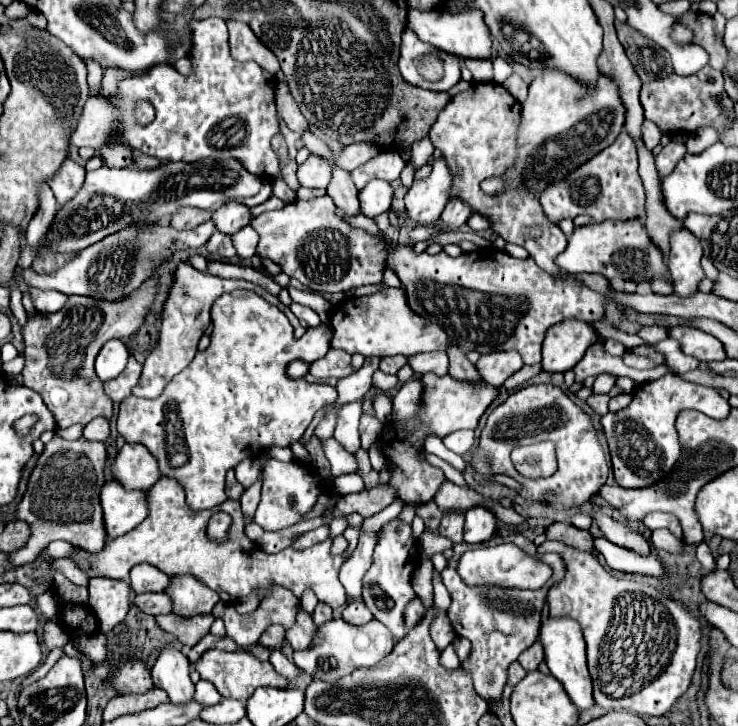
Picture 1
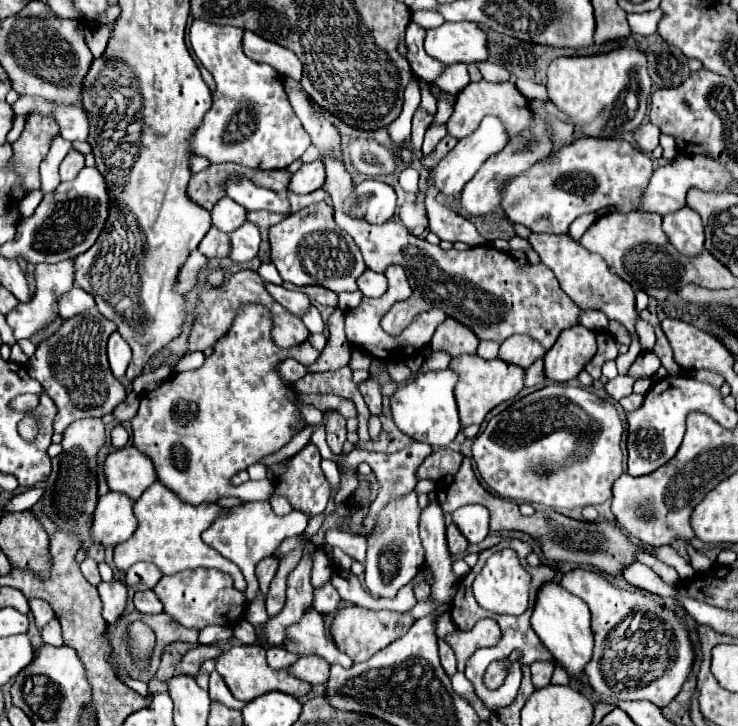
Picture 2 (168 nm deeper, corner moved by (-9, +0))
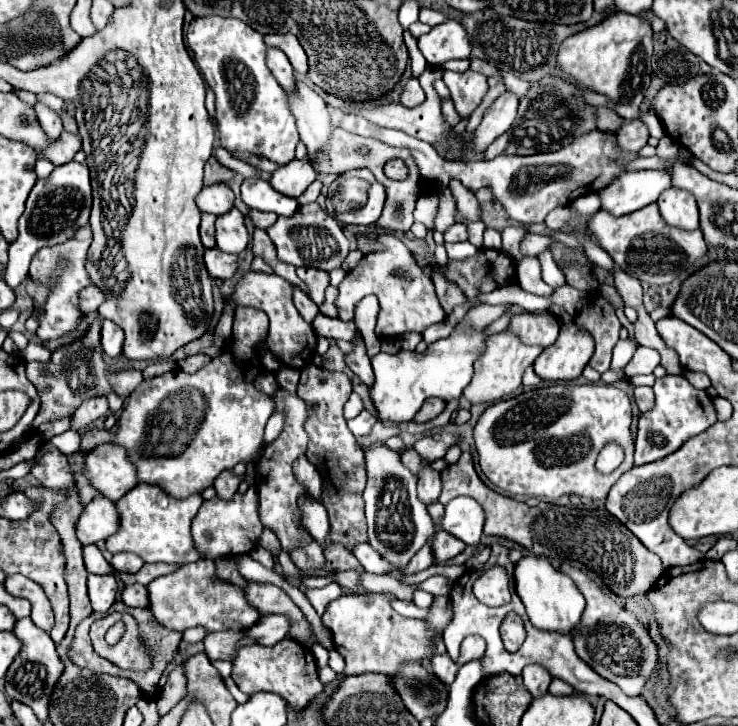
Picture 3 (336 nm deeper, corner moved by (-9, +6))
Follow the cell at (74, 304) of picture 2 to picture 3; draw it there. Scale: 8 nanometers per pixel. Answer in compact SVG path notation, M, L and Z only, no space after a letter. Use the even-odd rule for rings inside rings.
M88 286L86 290L82 290L80 294L80 306L84 314L92 314L98 310L98 306L106 300L106 294L98 288L98 286Z

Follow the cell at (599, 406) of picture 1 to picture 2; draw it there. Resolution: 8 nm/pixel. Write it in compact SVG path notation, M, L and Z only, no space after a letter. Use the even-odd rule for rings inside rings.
M616 376L614 380L608 380L604 390L610 394L610 398L614 402L618 402L620 398L632 394L632 384L634 382L636 382L636 378L632 378L632 376Z

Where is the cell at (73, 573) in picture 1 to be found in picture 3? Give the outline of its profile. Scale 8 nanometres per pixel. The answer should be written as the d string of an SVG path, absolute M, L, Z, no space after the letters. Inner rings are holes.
M84 546L84 564L86 564L86 570L92 572L92 574L112 574L112 576L118 576L112 566L104 560L104 556L100 554L100 550L96 546Z

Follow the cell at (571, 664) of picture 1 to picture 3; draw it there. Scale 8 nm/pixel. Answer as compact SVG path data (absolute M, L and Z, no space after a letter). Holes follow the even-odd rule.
M538 556L520 558L514 564L514 586L516 586L516 594L526 606L530 622L536 628L568 634L580 622L582 610L586 606L580 590L566 574L558 572L546 558L538 558Z

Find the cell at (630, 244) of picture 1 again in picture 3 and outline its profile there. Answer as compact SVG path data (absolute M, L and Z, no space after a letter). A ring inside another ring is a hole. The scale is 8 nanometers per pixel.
M658 204L644 206L642 210L620 218L606 212L596 212L590 218L590 230L598 236L602 248L614 258L618 270L624 270L640 282L648 284L670 284L682 270L696 266L698 260L706 254L702 230L698 228L688 232L668 226L658 212Z

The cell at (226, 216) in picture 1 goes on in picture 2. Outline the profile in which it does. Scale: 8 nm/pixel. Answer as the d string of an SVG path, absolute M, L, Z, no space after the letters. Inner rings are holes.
M222 198L220 204L216 204L212 210L212 220L216 228L220 228L226 234L232 234L246 222L246 208L242 208L230 198Z

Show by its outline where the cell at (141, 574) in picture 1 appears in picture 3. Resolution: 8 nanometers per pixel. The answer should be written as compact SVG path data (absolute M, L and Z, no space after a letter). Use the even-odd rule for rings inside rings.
M130 552L114 554L112 560L110 560L110 564L112 564L112 568L116 572L128 572L128 574L136 574L144 566L142 558L138 558L136 554L130 554Z

